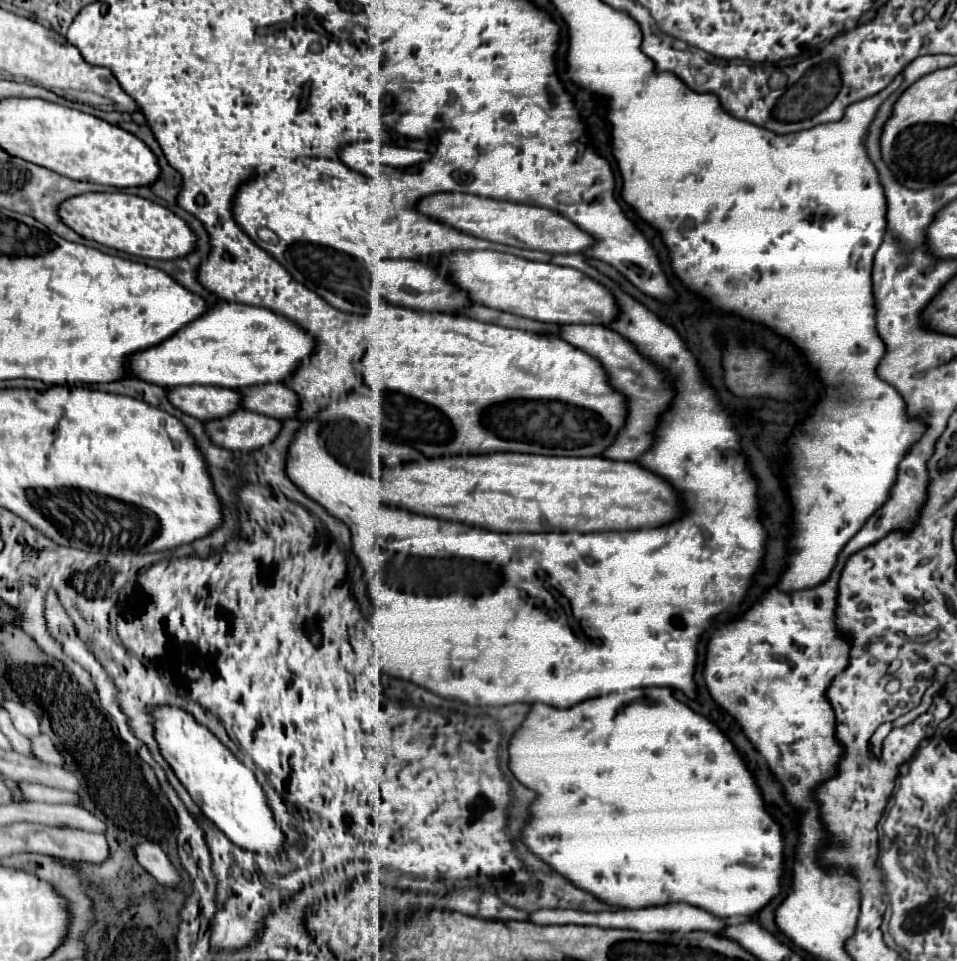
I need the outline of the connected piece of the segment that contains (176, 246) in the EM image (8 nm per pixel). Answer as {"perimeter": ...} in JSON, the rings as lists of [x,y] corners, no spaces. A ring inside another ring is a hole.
{"perimeter":[[[82,193],[58,205],[58,217],[80,237],[144,259],[178,259],[194,249],[194,233],[170,209],[126,193]]]}

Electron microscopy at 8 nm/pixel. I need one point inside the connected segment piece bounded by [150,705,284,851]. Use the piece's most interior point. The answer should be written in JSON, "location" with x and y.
{"location":[228,794]}

